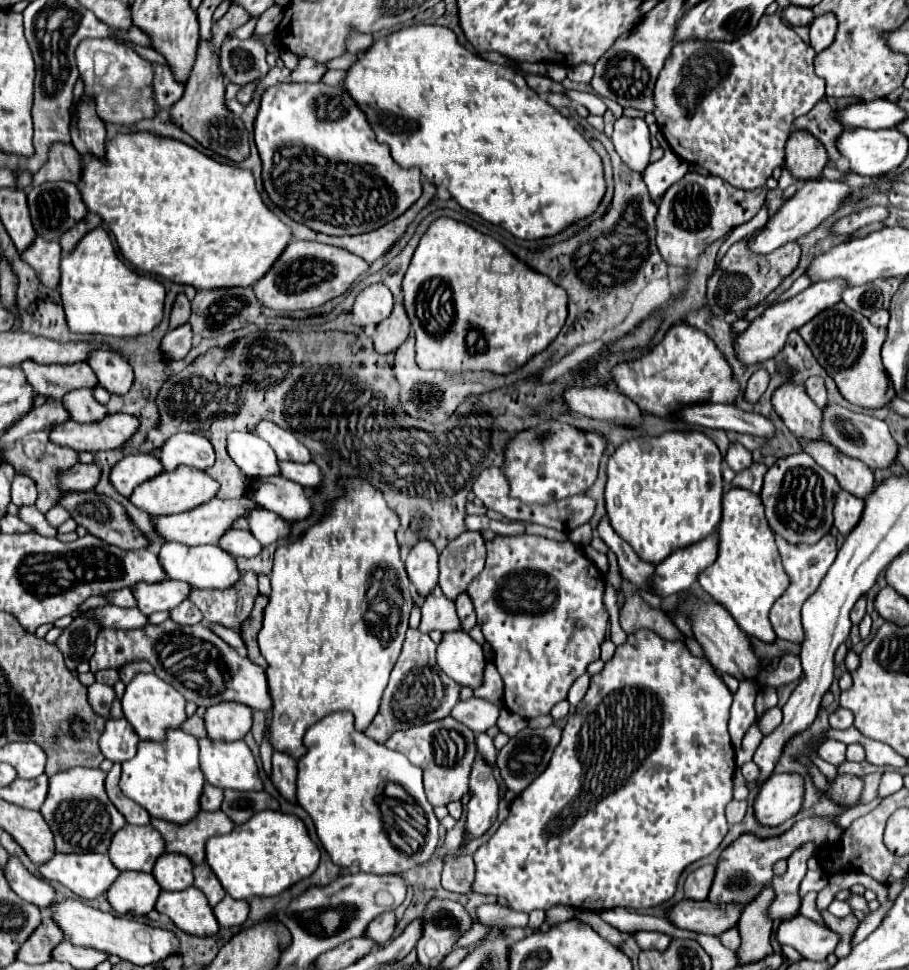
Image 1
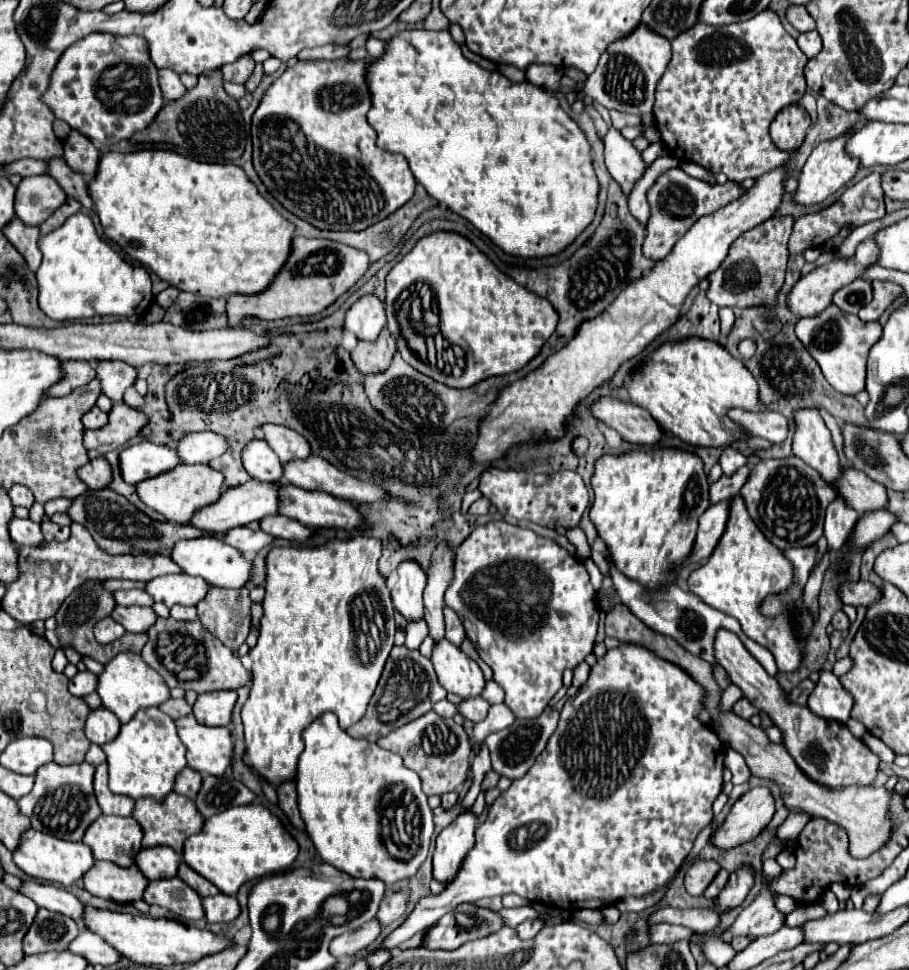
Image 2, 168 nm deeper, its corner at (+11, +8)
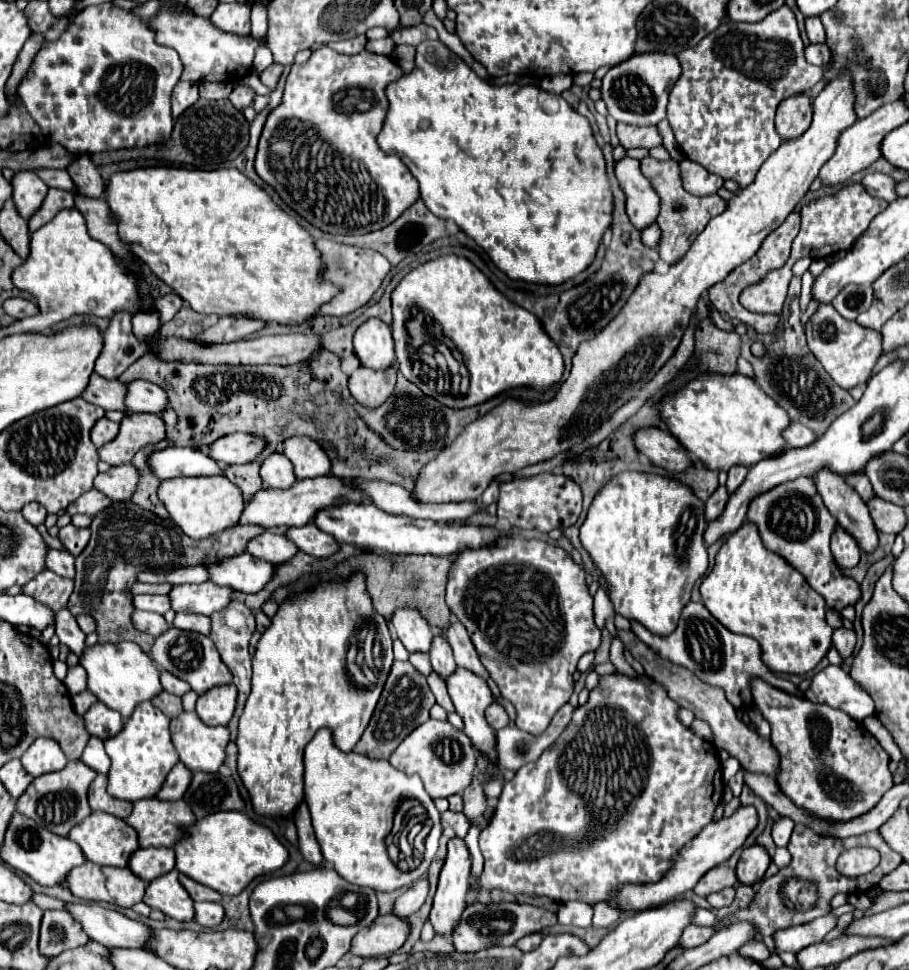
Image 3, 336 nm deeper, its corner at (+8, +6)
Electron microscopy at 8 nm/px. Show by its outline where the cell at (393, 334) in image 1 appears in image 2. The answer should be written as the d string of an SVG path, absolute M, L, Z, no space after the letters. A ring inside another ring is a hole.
M384 330L376 342L358 342L354 352L350 352L352 362L360 374L376 374L384 372L392 362L396 352L396 340L392 340L390 332Z

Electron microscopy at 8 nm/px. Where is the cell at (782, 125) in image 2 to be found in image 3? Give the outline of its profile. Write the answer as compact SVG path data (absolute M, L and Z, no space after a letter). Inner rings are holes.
M797 94L783 100L777 108L775 126L781 140L799 138L811 126L811 98L807 94Z

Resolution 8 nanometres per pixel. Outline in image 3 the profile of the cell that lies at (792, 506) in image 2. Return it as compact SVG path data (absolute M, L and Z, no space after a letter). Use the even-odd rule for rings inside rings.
M801 476L759 494L749 504L747 520L757 526L763 544L769 550L775 550L777 554L787 558L787 562L791 562L791 566L795 566L807 578L813 590L817 590L825 598L829 608L841 612L845 606L853 606L861 598L859 584L839 572L829 550L829 538L837 522L823 504L823 498L817 492L813 478Z

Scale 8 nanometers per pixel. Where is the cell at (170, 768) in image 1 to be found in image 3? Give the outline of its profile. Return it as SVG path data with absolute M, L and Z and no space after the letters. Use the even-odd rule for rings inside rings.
M141 702L135 708L135 714L131 714L131 718L125 722L125 728L105 742L105 752L111 758L107 788L111 796L135 802L139 798L151 798L163 788L167 774L179 762L179 754L175 752L171 740L169 722L171 720L151 702Z

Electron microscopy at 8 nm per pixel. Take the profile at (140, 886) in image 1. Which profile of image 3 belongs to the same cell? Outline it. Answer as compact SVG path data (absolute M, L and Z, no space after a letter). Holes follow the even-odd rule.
M85 862L67 876L69 890L81 900L109 902L121 908L131 908L143 900L147 884L129 868L95 866Z

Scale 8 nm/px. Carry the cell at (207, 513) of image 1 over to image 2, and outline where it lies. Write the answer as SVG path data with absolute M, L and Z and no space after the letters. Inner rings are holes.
M250 480L242 486L236 488L226 488L216 504L210 504L202 510L196 512L192 518L192 526L204 530L204 532L228 532L236 526L246 526L250 522L260 522L264 516L274 516L278 514L278 504L280 504L280 488L284 482L260 482L260 480Z

